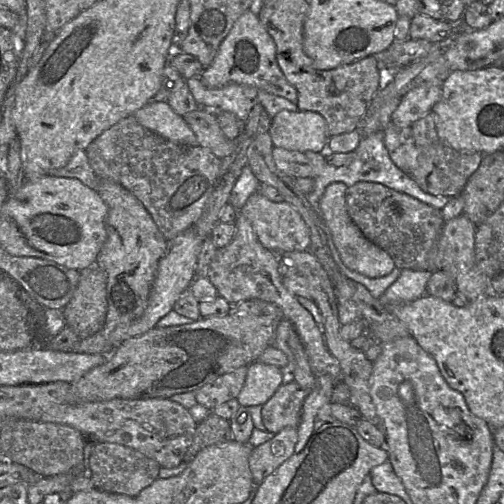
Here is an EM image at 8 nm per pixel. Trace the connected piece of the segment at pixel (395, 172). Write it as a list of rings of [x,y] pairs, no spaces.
[[[384,131],[375,132],[369,136],[362,136],[360,143],[354,151],[354,160],[349,165],[335,167],[327,163],[326,157],[321,153],[307,151],[305,152],[314,170],[314,189],[306,195],[312,209],[321,217],[320,199],[326,187],[335,182],[343,182],[348,187],[358,182],[374,182],[382,184],[388,188],[408,194],[423,203],[441,210],[451,198],[447,196],[435,196],[424,192],[410,175],[398,168],[390,158],[387,148],[384,144]]]

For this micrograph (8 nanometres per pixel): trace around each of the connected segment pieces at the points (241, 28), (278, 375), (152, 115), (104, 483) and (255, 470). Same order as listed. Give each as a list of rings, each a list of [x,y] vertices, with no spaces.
[[[249,9],[235,21],[228,35],[221,42],[213,62],[204,69],[199,79],[205,87],[211,89],[230,83],[252,86],[297,105],[297,90],[286,80],[277,64],[274,40],[262,26],[258,16]]]
[[[256,361],[248,366],[244,386],[237,400],[240,406],[263,406],[283,384],[281,368]]]
[[[167,101],[149,102],[133,116],[141,126],[171,142],[188,146],[199,145],[190,126]]]
[[[97,442],[88,460],[88,475],[96,490],[136,496],[158,479],[160,465],[141,452],[117,443]]]
[[[287,427],[269,441],[253,448],[249,457],[249,468],[254,484],[261,484],[283,462],[289,459],[298,442],[298,430]]]

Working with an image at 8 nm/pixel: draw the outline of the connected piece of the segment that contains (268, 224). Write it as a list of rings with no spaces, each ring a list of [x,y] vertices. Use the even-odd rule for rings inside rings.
[[[258,191],[253,193],[240,210],[249,221],[259,242],[275,253],[306,251],[310,247],[310,229],[302,216],[286,201],[272,202]]]

